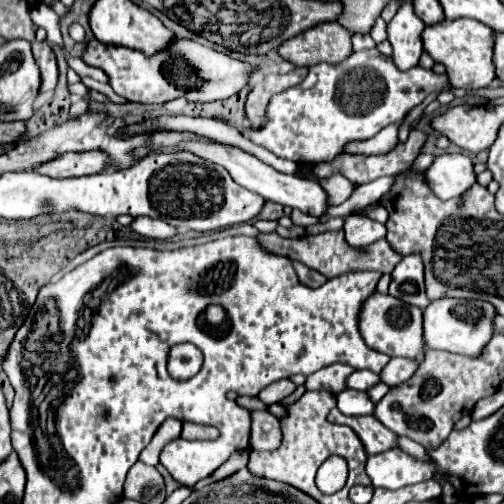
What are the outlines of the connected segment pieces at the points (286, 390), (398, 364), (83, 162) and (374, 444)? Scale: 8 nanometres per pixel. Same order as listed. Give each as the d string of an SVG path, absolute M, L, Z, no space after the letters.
M277 380L273 384L269 384L267 388L263 388L259 392L259 400L263 402L279 402L285 396L289 396L295 390L295 384L291 380Z
M391 358L391 362L381 370L381 382L385 382L387 386L395 386L401 384L405 380L409 380L409 376L413 376L413 372L417 370L419 362L417 360L405 360L405 358Z
M101 150L93 152L65 152L49 162L35 166L35 172L45 176L87 176L101 172L107 156Z
M333 408L329 412L329 420L335 424L349 426L361 438L365 452L369 456L399 448L399 444L397 444L399 436L395 432L391 432L389 428L385 428L375 416L345 416L339 412L339 408Z

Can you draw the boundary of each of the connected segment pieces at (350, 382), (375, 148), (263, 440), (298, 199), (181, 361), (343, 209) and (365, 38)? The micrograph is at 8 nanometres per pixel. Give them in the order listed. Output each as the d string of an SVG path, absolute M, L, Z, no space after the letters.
M355 370L349 378L347 378L347 386L355 388L355 390L369 390L379 382L379 376L375 372L369 370Z
M401 122L387 126L375 138L361 140L361 142L349 142L345 146L345 150L347 152L359 152L359 154L381 154L381 152L389 152L389 148L393 148L393 144L397 142L397 128L399 128L399 124Z
M259 410L251 413L251 436L249 447L253 450L272 450L281 446L283 432L281 432L281 420L267 410Z
M183 144L175 150L187 150L187 152L193 152L193 154L205 158L205 160L221 164L239 186L263 196L269 202L283 204L283 206L289 206L289 208L299 208L301 212L317 216L317 218L325 216L327 210L329 210L329 194L319 186L319 182L313 182L313 180L307 180L307 178L301 178L301 176L289 176L289 174L277 172L269 164L261 162L253 154L243 152L237 146L229 146L229 144Z
M175 344L169 348L167 372L175 380L189 380L201 368L201 350L193 344Z
M380 177L367 184L357 186L343 204L333 206L333 216L347 216L353 210L361 210L369 204L379 202L381 197L390 190L394 181L394 177Z
M354 34L352 36L352 44L353 44L353 53L360 51L362 49L370 49L376 46L374 40L371 38L369 34Z

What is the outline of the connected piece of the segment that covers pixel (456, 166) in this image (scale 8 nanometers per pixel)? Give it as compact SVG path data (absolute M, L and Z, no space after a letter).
M441 154L425 170L425 180L441 200L461 196L475 184L473 162L465 154Z

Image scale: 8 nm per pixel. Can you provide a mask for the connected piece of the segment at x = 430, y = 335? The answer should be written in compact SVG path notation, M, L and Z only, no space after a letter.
M441 298L431 302L423 312L423 330L427 348L447 350L463 356L479 356L487 342L495 334L493 320L497 310L485 300L459 300L459 298Z

